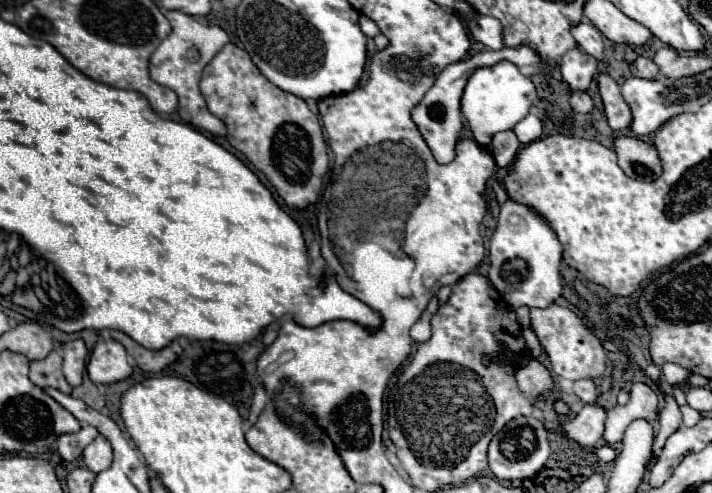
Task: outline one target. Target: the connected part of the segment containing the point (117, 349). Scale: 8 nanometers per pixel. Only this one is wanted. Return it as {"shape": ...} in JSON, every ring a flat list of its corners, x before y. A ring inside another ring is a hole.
{"shape":[[109,339,99,341,89,357,87,373,93,383,115,383,123,381,131,375,131,365,127,359,127,351,121,343]]}

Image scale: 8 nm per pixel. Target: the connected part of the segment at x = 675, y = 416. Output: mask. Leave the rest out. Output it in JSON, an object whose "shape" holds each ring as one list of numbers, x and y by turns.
{"shape":[[665,395,665,401,667,401,667,405,665,405,665,409,659,415,659,433,657,433,655,443,653,443,655,457,661,453,665,439,681,427,681,411,679,411,679,405,675,403,675,399,671,395]]}

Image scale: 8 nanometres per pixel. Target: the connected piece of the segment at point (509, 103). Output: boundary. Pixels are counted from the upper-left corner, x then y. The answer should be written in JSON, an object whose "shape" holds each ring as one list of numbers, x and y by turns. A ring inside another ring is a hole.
{"shape":[[499,61,491,67,481,67,477,69,463,91,461,99,461,111,465,115,467,125,471,127,475,139,479,145,493,149,491,139,499,131,509,131,513,129,527,113,529,109,537,103,537,89,529,77,525,77,515,63,511,61]]}

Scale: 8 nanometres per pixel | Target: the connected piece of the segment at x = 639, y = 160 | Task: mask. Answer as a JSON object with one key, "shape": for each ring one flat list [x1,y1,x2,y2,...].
{"shape":[[619,137,615,141,615,151,619,157,619,167,629,177,639,177,639,181,655,181,663,167,657,149,635,137]]}

